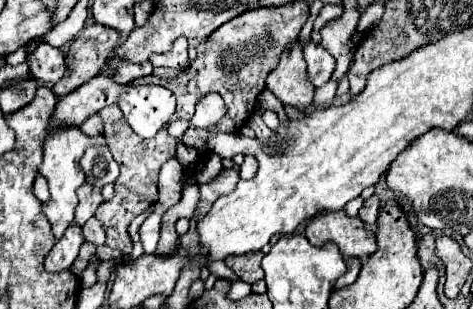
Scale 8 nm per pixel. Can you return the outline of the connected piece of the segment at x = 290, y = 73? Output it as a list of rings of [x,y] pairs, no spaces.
[[[298,44],[284,52],[284,58],[280,58],[276,70],[272,70],[266,78],[266,86],[284,106],[292,106],[304,112],[312,104],[314,86],[308,80],[306,62],[302,58],[302,48]]]

